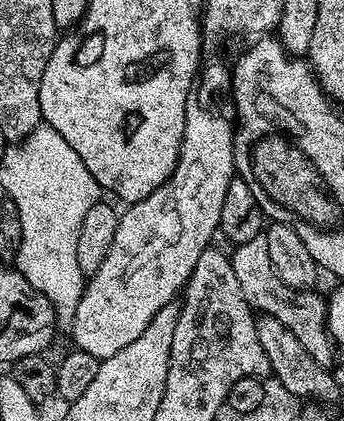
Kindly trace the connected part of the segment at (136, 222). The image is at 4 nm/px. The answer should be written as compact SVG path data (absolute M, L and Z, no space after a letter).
M216 65L213 69L205 68L198 83L193 84L190 95L186 99L186 123L184 124L184 134L182 135L182 143L180 144L180 154L176 160L174 171L168 177L166 183L162 183L162 187L158 187L150 195L146 195L146 199L131 202L127 206L128 210L120 213L120 222L118 223L118 231L114 231L114 243L110 243L110 251L106 254L106 260L102 263L102 267L98 267L98 271L91 274L87 278L84 286L84 294L76 308L76 314L70 326L72 332L72 345L75 348L86 351L90 355L101 359L110 355L118 355L118 351L122 351L122 347L134 343L134 339L138 339L138 335L142 335L142 331L146 331L146 326L150 324L150 319L154 319L154 315L158 311L162 311L162 307L173 304L181 296L182 290L188 284L188 276L194 271L194 263L198 263L198 258L202 256L202 251L206 251L213 244L212 236L217 236L220 228L220 220L222 219L222 203L226 199L226 190L230 188L232 178L237 176L236 164L234 163L234 135L236 134L236 107L232 103L230 96L230 73L227 68L224 69L220 65Z

